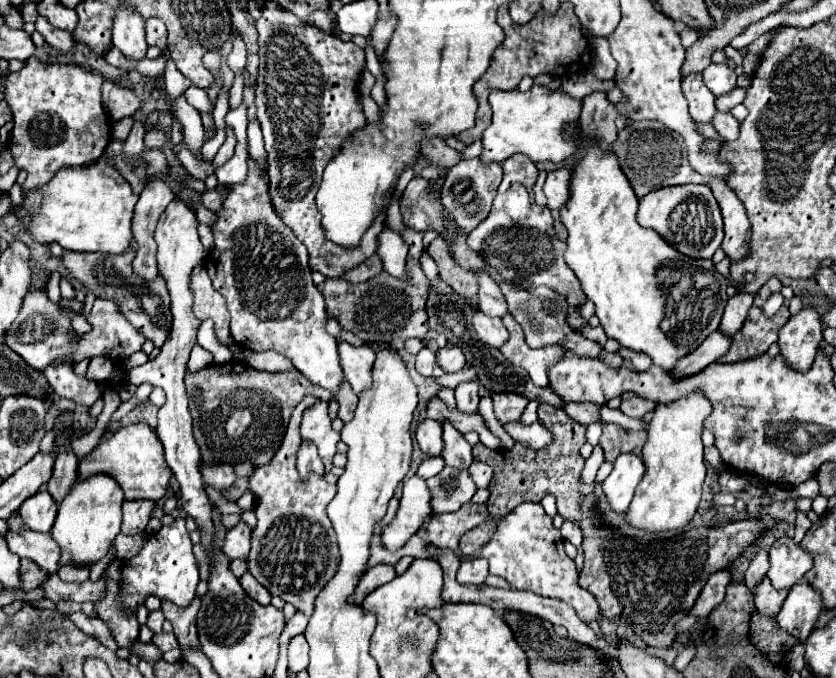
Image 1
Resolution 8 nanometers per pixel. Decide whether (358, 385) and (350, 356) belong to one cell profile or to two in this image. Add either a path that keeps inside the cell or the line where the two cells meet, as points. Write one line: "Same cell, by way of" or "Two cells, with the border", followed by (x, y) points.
Same cell, by way of (362, 369)

